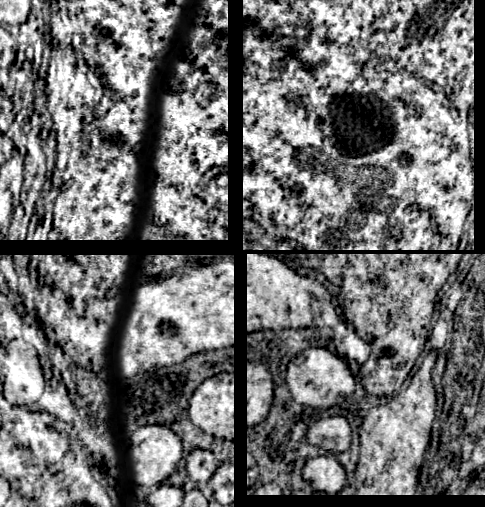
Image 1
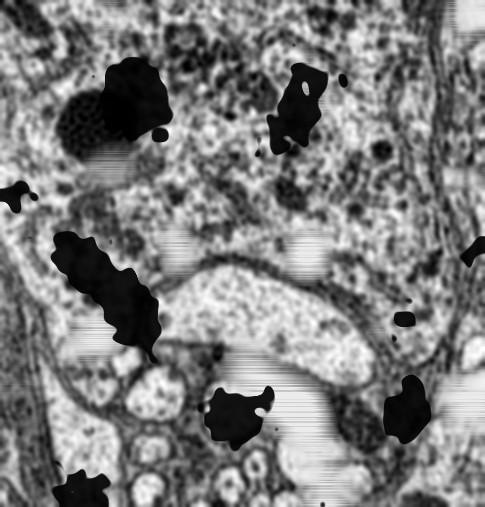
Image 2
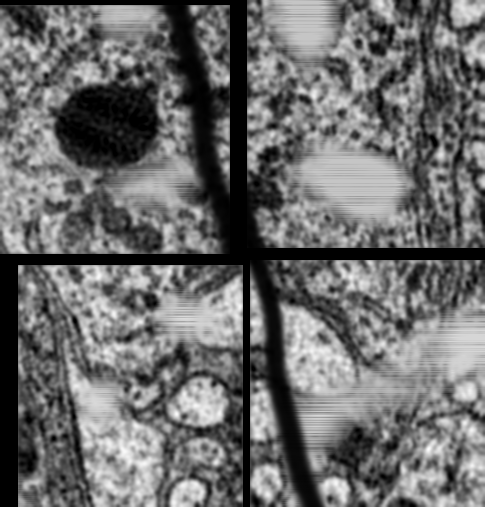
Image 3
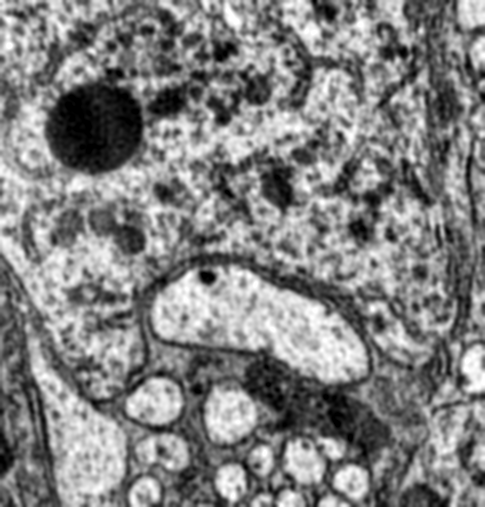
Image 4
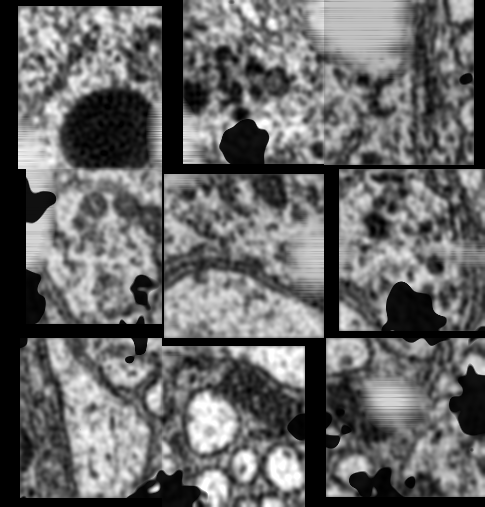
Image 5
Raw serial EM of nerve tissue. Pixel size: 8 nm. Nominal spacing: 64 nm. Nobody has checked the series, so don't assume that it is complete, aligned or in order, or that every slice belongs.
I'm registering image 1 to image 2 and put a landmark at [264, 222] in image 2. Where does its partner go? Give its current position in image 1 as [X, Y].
[178, 204]

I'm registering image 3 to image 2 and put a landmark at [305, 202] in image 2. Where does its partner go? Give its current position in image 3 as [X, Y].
[288, 201]

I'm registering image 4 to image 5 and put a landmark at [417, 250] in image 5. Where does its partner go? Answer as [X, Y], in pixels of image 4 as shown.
[401, 258]

